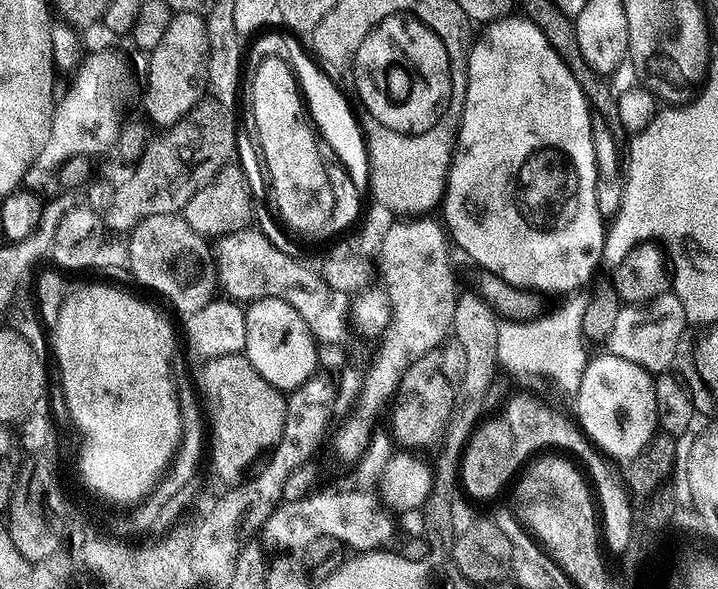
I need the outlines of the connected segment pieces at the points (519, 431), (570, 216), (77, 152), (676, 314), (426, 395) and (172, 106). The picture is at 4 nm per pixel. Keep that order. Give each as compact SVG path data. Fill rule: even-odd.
M514 392L507 397L502 408L503 418L510 426L513 453L517 457L528 458L541 450L563 450L575 457L586 469L594 485L594 496L598 501L598 516L602 521L603 543L605 545L608 543L615 551L614 553L621 554L626 550L632 532L633 501L630 499L625 477L621 473L619 476L611 468L613 465L605 459L600 449L581 432L579 424L571 415L563 416L558 409L551 408L546 401L539 400L532 392ZM602 519L604 519L604 524Z
M512 14L502 20L493 20L491 24L483 29L484 32L480 36L480 41L471 45L468 54L468 89L466 90L466 98L464 99L464 113L460 119L460 130L456 138L456 151L452 153L452 165L448 171L448 187L444 190L444 199L442 201L442 213L444 212L443 223L446 225L447 235L450 237L451 243L456 244L473 260L476 264L481 264L479 267L486 272L493 272L498 278L502 278L506 282L510 282L516 288L525 290L556 290L559 294L565 294L575 288L585 287L589 283L587 281L596 272L596 267L601 267L604 259L604 237L606 235L606 218L598 210L598 202L594 194L594 186L596 185L596 167L594 166L594 138L592 137L592 118L593 111L588 105L588 100L584 96L582 89L575 82L574 77L567 69L566 62L562 62L562 58L555 53L553 46L546 40L542 30L538 30L538 26L534 22L525 19L523 15Z
M92 52L81 59L75 69L76 77L64 97L55 101L50 122L50 138L28 168L26 184L29 189L40 190L56 171L75 156L96 158L99 152L113 147L119 138L120 128L126 121L124 99L132 80L128 77L128 64L116 52Z
M665 294L649 300L647 304L630 304L621 307L618 319L614 321L614 330L610 330L606 341L607 351L618 358L626 358L626 362L634 362L642 366L647 372L664 374L676 363L676 351L682 334L689 327L686 310L675 294Z
M429 354L415 360L406 374L402 374L396 395L390 400L392 436L401 444L399 447L404 450L420 450L418 448L424 448L427 444L435 445L448 424L453 399L454 388L440 370L439 357Z
M175 13L166 32L147 53L148 81L144 84L144 108L153 125L178 121L202 98L202 73L208 59L208 21L198 14Z

